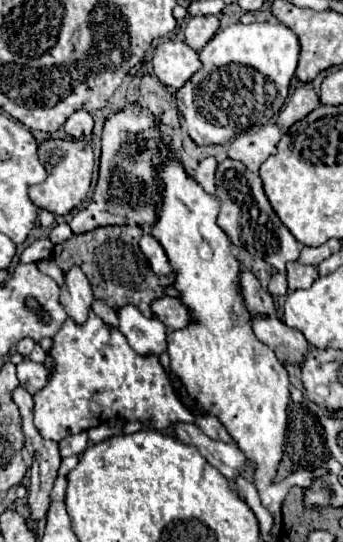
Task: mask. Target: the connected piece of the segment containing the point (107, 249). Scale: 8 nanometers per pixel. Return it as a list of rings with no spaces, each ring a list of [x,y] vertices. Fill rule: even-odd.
[[[103,226],[85,234],[75,234],[67,242],[55,246],[53,258],[63,272],[67,272],[75,264],[81,266],[81,270],[91,282],[95,298],[107,302],[111,308],[117,310],[119,306],[131,302],[143,314],[147,314],[147,318],[151,318],[151,302],[165,294],[163,288],[173,282],[173,274],[169,274],[167,278],[159,278],[151,272],[139,250],[141,236],[143,230],[139,226]]]

